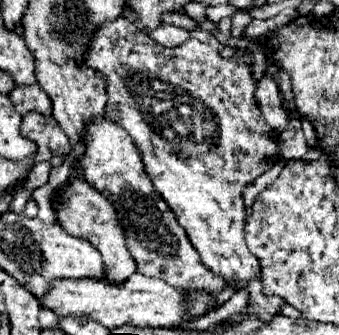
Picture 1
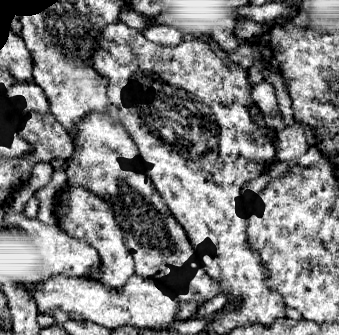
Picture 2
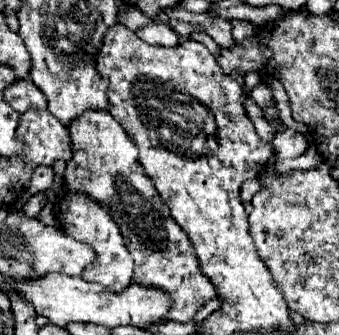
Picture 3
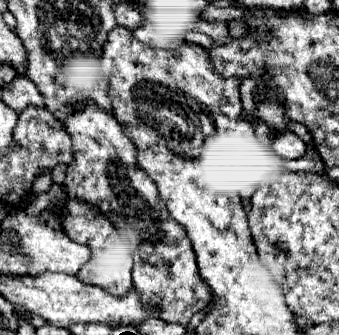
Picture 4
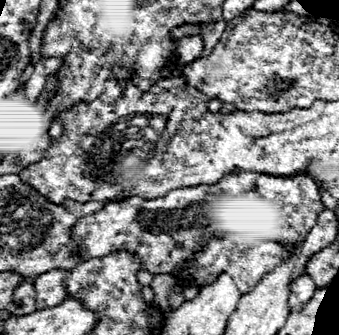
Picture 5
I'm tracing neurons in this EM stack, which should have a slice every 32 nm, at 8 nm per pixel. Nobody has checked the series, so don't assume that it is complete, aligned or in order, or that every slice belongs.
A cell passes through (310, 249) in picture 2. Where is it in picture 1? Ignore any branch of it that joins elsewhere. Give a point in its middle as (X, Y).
(299, 229)

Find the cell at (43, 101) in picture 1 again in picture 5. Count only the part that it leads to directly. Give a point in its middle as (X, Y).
(51, 289)

